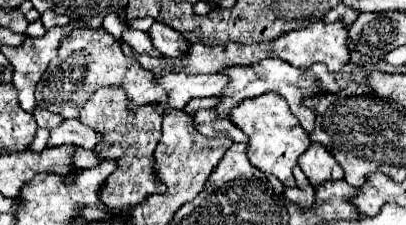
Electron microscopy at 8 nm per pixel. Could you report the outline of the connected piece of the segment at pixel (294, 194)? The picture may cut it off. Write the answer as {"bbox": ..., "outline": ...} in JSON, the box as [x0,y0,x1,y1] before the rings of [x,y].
{"bbox":[285,166,315,208],"outline":[[[299,166],[293,168],[293,176],[297,180],[297,186],[295,188],[285,188],[285,196],[291,202],[295,202],[295,204],[299,204],[303,208],[311,208],[313,206],[313,192],[315,192],[315,188],[309,184],[307,176],[303,174],[303,170]]]}

